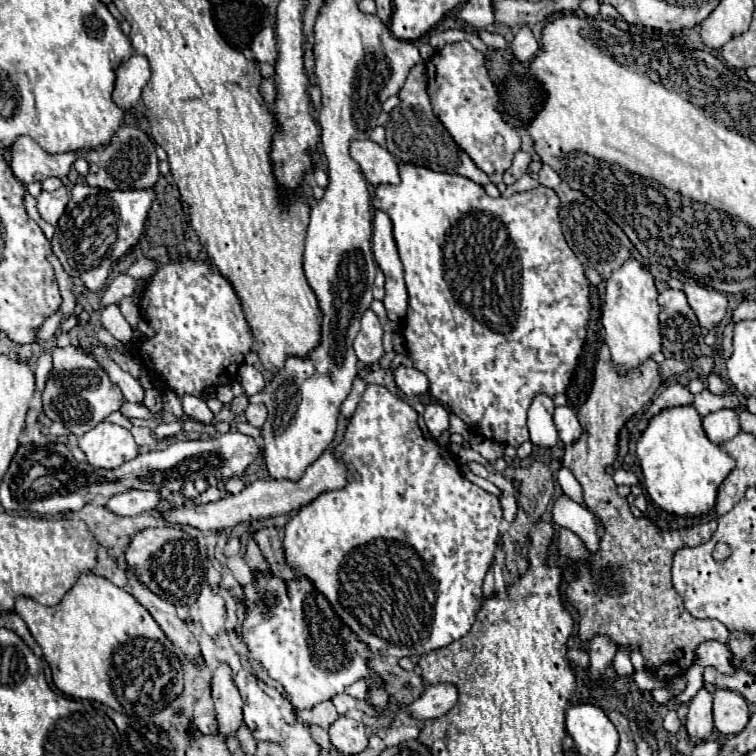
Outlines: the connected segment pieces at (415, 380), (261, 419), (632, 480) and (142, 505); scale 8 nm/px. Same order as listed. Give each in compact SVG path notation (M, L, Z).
M398 366L396 376L394 376L396 386L406 394L406 396L424 396L428 394L428 378L420 370L412 366Z
M248 404L248 408L244 410L244 416L246 416L246 420L248 420L252 426L262 428L264 422L266 422L268 412L266 412L266 406L264 406L264 404Z
M616 470L614 472L614 482L620 486L620 484L626 484L626 486L636 486L638 484L638 478L634 472L628 472L628 470Z
M128 490L122 494L114 494L106 508L118 516L138 516L142 512L154 510L160 502L160 494L146 494L142 490Z

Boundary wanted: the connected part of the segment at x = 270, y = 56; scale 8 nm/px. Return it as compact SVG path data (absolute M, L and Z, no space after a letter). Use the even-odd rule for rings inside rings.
M260 28L258 34L254 36L252 40L252 52L254 52L254 58L258 62L268 62L268 64L274 64L278 52L276 52L276 46L274 46L274 32L272 28Z

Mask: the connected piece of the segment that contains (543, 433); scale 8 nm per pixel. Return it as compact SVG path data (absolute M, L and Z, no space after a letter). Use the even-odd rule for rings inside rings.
M538 394L528 410L528 430L532 444L540 448L552 448L558 442L558 432L552 422L554 402L546 394Z

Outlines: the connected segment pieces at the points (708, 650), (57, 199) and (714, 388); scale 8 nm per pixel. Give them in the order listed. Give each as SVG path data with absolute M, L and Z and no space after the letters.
M702 642L702 646L698 646L696 664L714 666L716 670L720 670L724 674L736 672L736 668L732 666L732 652L720 642Z
M62 186L54 192L42 192L38 196L38 212L46 222L56 226L58 218L64 214L68 200L70 200L70 190L66 186Z
M708 376L708 390L712 394L726 394L726 392L732 392L732 386L726 384L720 376Z

